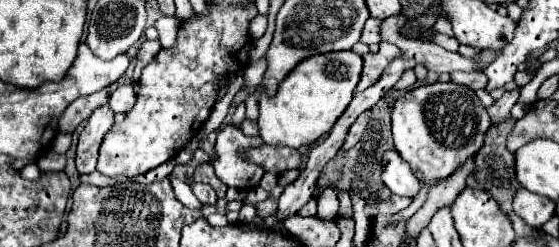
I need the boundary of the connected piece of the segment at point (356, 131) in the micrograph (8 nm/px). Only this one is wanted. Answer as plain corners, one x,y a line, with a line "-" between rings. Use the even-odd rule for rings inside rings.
365,111
353,125
351,125
351,129
349,129
349,133
347,133
347,139
345,139
345,145
343,145
343,149
347,147
347,149
351,149
359,139
361,139
361,135
363,135
363,131
365,131
365,127
369,125
369,121
371,121
371,111

